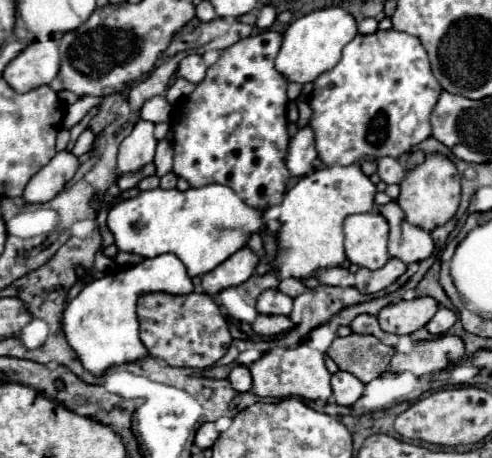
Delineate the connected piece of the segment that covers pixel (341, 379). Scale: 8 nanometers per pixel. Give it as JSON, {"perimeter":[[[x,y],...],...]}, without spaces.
{"perimeter":[[[335,372],[331,378],[331,388],[333,388],[333,400],[341,406],[353,406],[361,394],[363,394],[363,382],[357,380],[349,372]]]}

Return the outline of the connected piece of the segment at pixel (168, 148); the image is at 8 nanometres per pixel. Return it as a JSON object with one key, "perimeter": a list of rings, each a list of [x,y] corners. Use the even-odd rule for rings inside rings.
{"perimeter":[[[163,138],[157,146],[157,154],[155,154],[155,166],[157,166],[157,174],[167,174],[173,166],[173,144]]]}

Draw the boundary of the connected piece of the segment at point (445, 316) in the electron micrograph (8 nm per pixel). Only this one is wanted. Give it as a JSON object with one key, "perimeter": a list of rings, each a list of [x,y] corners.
{"perimeter":[[[439,308],[439,312],[429,320],[429,324],[427,324],[425,328],[427,328],[429,334],[441,336],[441,334],[445,334],[445,332],[455,324],[455,320],[457,320],[457,316],[455,316],[451,310]]]}

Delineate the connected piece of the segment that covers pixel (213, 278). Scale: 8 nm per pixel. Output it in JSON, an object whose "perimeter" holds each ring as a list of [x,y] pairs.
{"perimeter":[[[241,248],[237,250],[231,258],[227,258],[223,264],[219,264],[219,268],[211,270],[207,276],[203,276],[203,292],[209,296],[219,294],[225,288],[233,288],[243,284],[257,268],[259,264],[259,256],[249,250],[249,248]]]}

